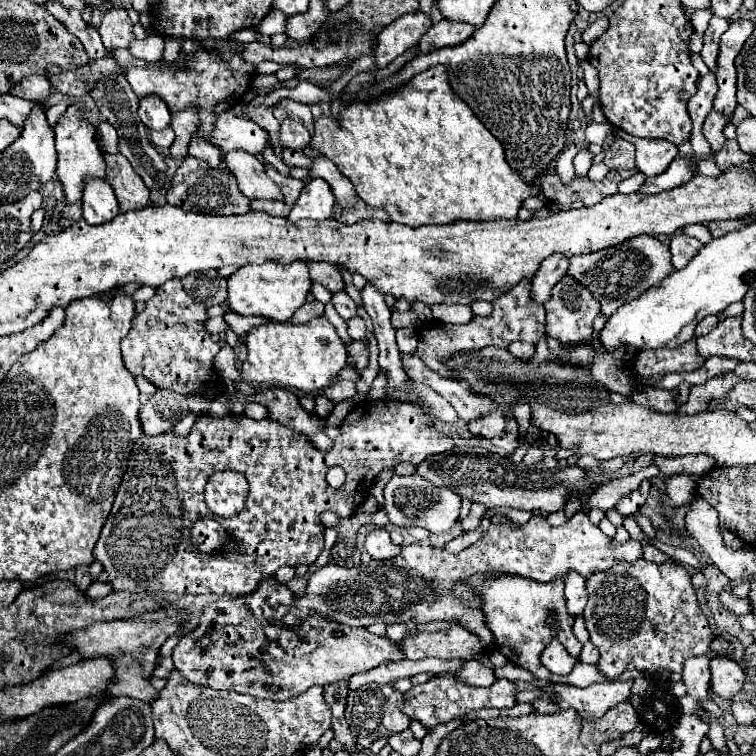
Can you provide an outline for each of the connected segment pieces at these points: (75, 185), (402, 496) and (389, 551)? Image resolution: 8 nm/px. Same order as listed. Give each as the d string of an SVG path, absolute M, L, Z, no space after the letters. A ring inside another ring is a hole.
M68 106L68 110L60 116L58 124L54 126L56 132L56 152L58 152L58 180L64 188L64 212L62 218L58 220L58 224L64 228L68 224L74 224L76 220L82 218L82 188L88 176L94 178L104 178L104 170L106 170L106 162L104 162L104 154L100 150L100 144L96 140L96 128L94 124L90 124L84 114L80 114L76 110L76 106Z
M418 474L410 476L392 476L384 488L384 510L392 524L396 526L422 526L434 534L450 530L458 520L460 498L452 490L436 488Z
M384 528L372 530L372 532L366 536L364 548L366 548L366 552L368 552L374 560L378 560L378 562L392 560L392 558L396 558L396 556L400 554L400 546L392 544L390 534L388 534Z

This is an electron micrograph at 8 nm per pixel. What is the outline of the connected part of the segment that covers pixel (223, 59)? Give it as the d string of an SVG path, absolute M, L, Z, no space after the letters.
M236 42L236 44L228 44L224 48L216 48L216 50L200 48L198 56L188 62L188 68L152 66L150 62L142 62L142 60L134 58L130 54L130 50L118 50L118 54L114 54L116 62L120 62L120 66L126 66L126 70L128 70L126 80L130 82L130 86L138 98L158 96L168 104L172 114L180 112L180 110L188 110L188 108L198 110L200 128L196 130L196 136L190 142L188 154L192 158L206 162L212 170L216 170L220 166L222 150L218 150L218 146L214 146L208 138L214 132L214 124L216 124L220 110L226 110L228 106L234 106L238 102L238 96L230 90L230 86L252 86L252 78L256 74L254 66L250 66L250 64L242 62L242 58L238 58L238 54L236 54L238 46L240 44Z

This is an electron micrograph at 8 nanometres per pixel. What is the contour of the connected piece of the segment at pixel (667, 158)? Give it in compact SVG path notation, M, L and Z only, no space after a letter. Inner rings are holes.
M618 132L620 138L632 142L636 146L636 168L644 176L658 176L662 174L670 162L678 156L678 148L668 140L654 140L654 138L638 138L628 132Z

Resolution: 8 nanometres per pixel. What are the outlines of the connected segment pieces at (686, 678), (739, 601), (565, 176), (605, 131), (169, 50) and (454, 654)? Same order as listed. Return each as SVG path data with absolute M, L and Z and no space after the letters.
M704 656L688 658L684 662L682 670L682 682L688 688L688 694L678 700L680 712L698 716L698 710L702 710L702 700L710 698L710 660Z
M722 590L718 594L718 600L720 600L722 608L726 608L732 614L748 614L750 612L750 602L744 600L744 598L734 596L730 590Z
M568 146L556 160L556 174L564 184L570 184L574 178L574 166L572 166L572 158L578 154L578 148Z
M608 121L603 123L591 123L586 128L586 142L603 144L605 138L608 136L612 128L612 124L610 124Z
M166 36L166 38L164 38L164 44L166 44L166 48L164 48L164 58L166 58L166 60L174 60L174 58L178 58L184 40L182 40L182 38L170 38L170 36Z
M460 626L434 634L406 634L402 640L402 648L408 660L476 660L484 656L484 646L478 642L478 636Z

